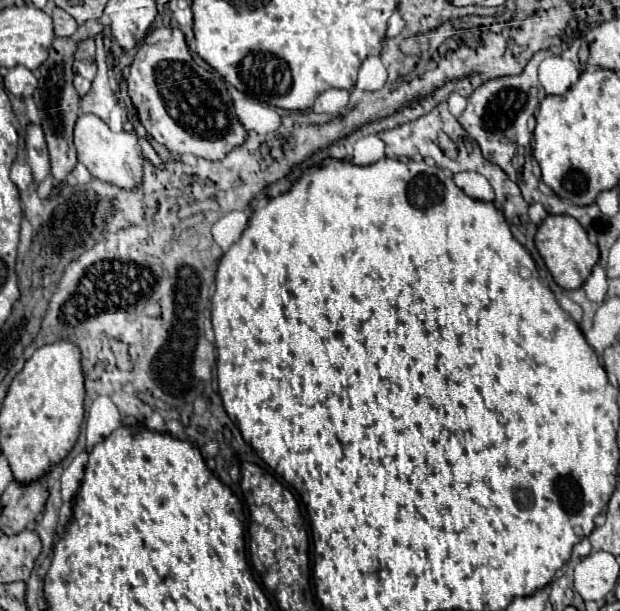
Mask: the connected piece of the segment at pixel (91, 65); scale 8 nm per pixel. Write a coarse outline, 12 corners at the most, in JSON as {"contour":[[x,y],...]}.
{"contour":[[95,43],[77,45],[73,59],[75,89],[89,91],[95,73]]}

